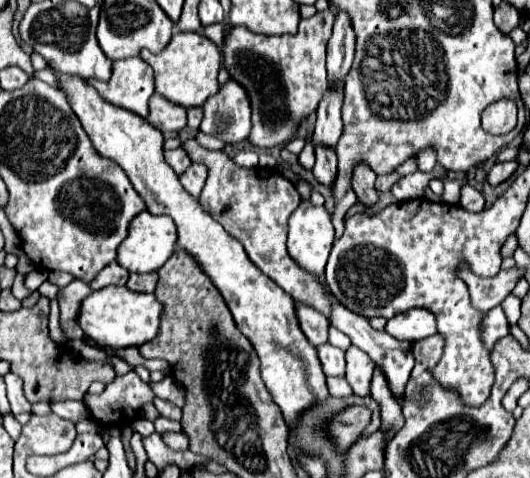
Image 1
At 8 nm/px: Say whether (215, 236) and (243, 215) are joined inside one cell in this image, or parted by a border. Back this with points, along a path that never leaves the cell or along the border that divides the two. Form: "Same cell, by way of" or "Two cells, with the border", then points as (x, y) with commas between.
Two cells, with the border (199, 199), (200, 205), (233, 238), (236, 238), (243, 245), (251, 262), (280, 288)

